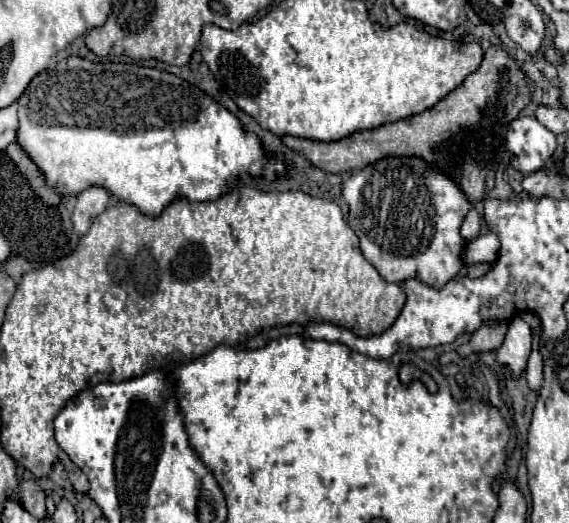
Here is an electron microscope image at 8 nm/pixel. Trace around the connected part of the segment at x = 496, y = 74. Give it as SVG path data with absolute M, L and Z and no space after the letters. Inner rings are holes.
M489 46L481 68L477 68L475 74L471 74L471 78L455 88L447 98L421 114L383 124L373 130L355 132L337 142L315 142L297 136L281 136L281 142L327 174L351 172L355 168L369 166L383 156L419 156L429 164L439 166L463 188L471 202L477 202L493 188L497 164L505 152L503 136L507 124L509 120L515 120L525 106L529 106L531 94L531 80L527 80L517 62L501 46ZM483 90L487 90L487 98L491 98L487 106L479 102L479 98L483 98Z

